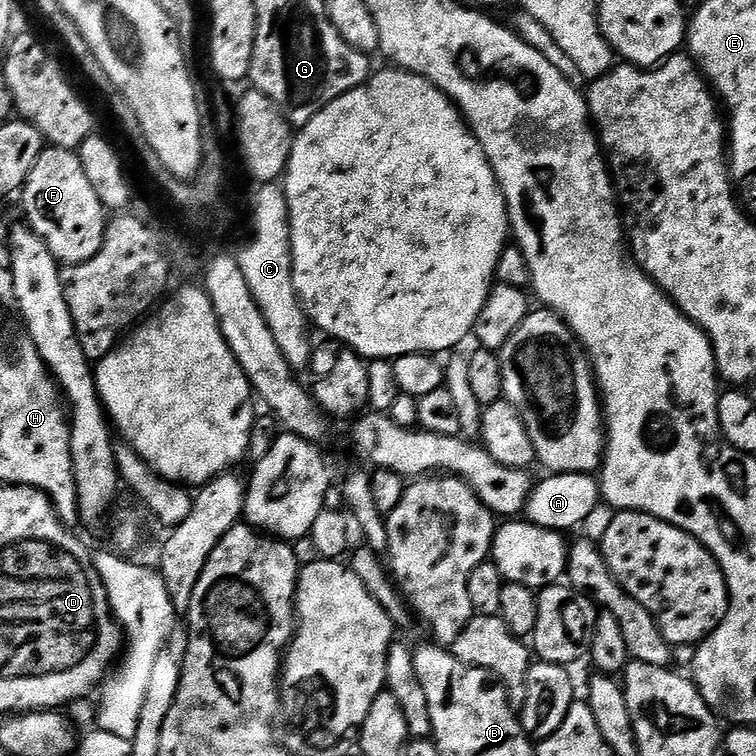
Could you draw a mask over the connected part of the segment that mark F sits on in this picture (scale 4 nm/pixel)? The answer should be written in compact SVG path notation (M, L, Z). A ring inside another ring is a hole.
M45 147L24 183L23 196L28 227L44 239L50 254L61 265L81 264L98 254L104 241L106 209L94 194L94 186L90 186L90 178L86 178L86 170L82 170L79 155L73 149Z

